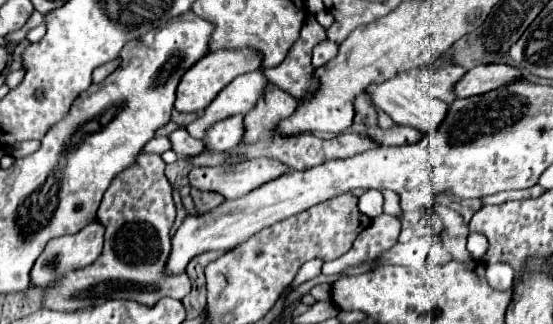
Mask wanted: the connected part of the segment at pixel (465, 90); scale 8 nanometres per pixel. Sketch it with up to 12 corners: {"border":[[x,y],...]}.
{"border":[[506,63],[470,69],[456,85],[456,97],[480,95],[522,77]]}

